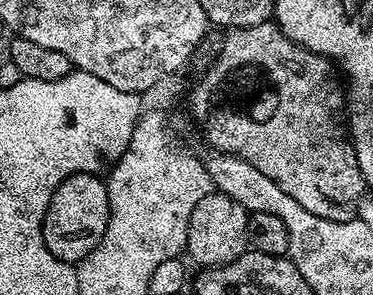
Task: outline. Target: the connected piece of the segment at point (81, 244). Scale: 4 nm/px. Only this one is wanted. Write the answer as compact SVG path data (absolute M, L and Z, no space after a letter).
M73 174L64 178L51 196L51 204L43 220L43 240L51 256L76 264L92 252L99 240L103 240L108 219L108 185L96 174Z

